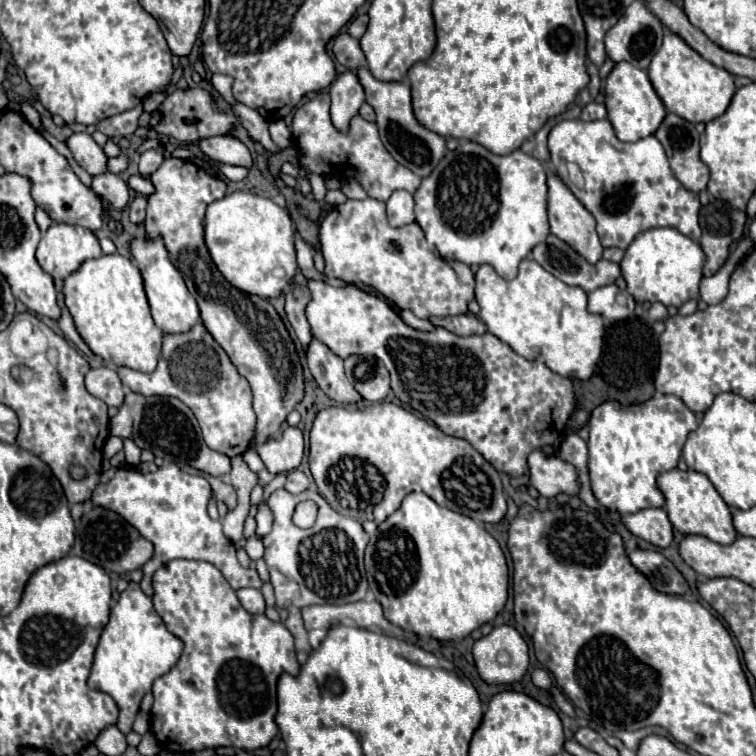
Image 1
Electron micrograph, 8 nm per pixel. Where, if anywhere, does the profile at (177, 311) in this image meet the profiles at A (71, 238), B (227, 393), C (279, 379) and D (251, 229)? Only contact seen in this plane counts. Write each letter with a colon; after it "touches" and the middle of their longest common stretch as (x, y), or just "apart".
A: apart
B: touches (183, 331)
C: touches (179, 272)
D: apart

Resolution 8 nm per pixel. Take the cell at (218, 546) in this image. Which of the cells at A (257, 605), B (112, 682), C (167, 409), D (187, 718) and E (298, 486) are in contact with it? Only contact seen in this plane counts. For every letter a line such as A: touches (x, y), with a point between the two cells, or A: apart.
A: touches (247, 586)
B: touches (143, 591)
C: touches (173, 462)
D: touches (196, 560)
E: apart

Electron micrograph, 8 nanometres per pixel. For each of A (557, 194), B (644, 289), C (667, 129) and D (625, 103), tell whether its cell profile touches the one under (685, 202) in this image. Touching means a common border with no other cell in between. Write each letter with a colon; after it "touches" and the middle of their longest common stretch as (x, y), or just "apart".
A: touches (582, 204)
B: touches (662, 227)
C: touches (671, 168)
D: touches (620, 139)

